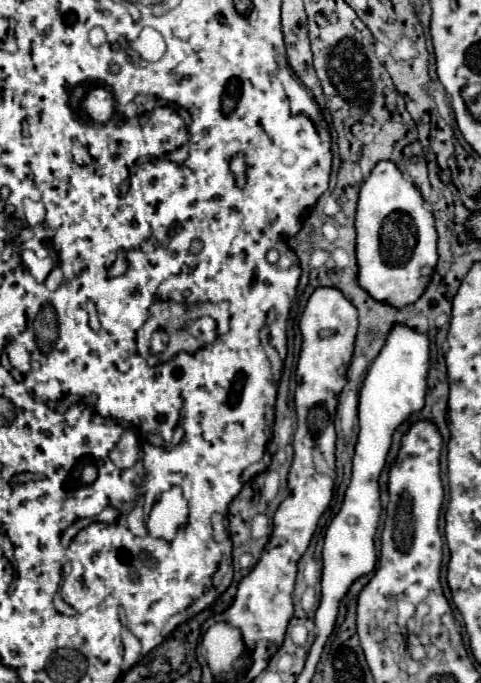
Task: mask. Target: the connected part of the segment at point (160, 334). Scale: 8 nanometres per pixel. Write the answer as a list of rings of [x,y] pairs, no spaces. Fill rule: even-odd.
[[[158,328],[158,330],[152,334],[152,340],[154,340],[154,346],[150,346],[150,352],[152,352],[152,354],[160,354],[160,352],[164,352],[166,342],[168,342],[166,332]]]

